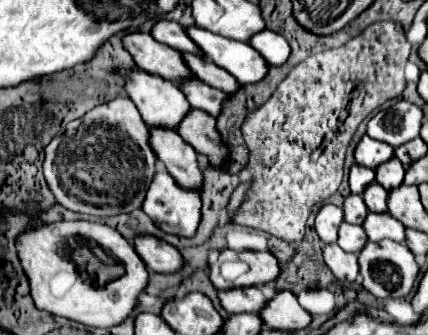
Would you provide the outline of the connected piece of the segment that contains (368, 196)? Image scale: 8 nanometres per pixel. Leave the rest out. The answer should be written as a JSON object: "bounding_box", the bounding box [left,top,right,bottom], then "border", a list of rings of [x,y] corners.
{"bounding_box":[362,184,388,212],"border":[[[380,184],[368,186],[368,190],[362,196],[364,196],[364,202],[366,202],[368,210],[372,210],[372,212],[386,212],[388,192]]]}

